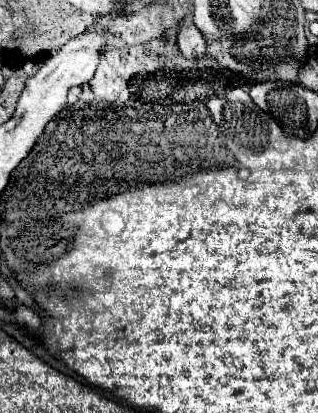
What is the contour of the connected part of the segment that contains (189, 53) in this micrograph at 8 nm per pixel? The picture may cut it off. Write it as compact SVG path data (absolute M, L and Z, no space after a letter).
M181 22L177 46L187 60L199 60L207 54L207 42L205 42L203 34L189 22Z

